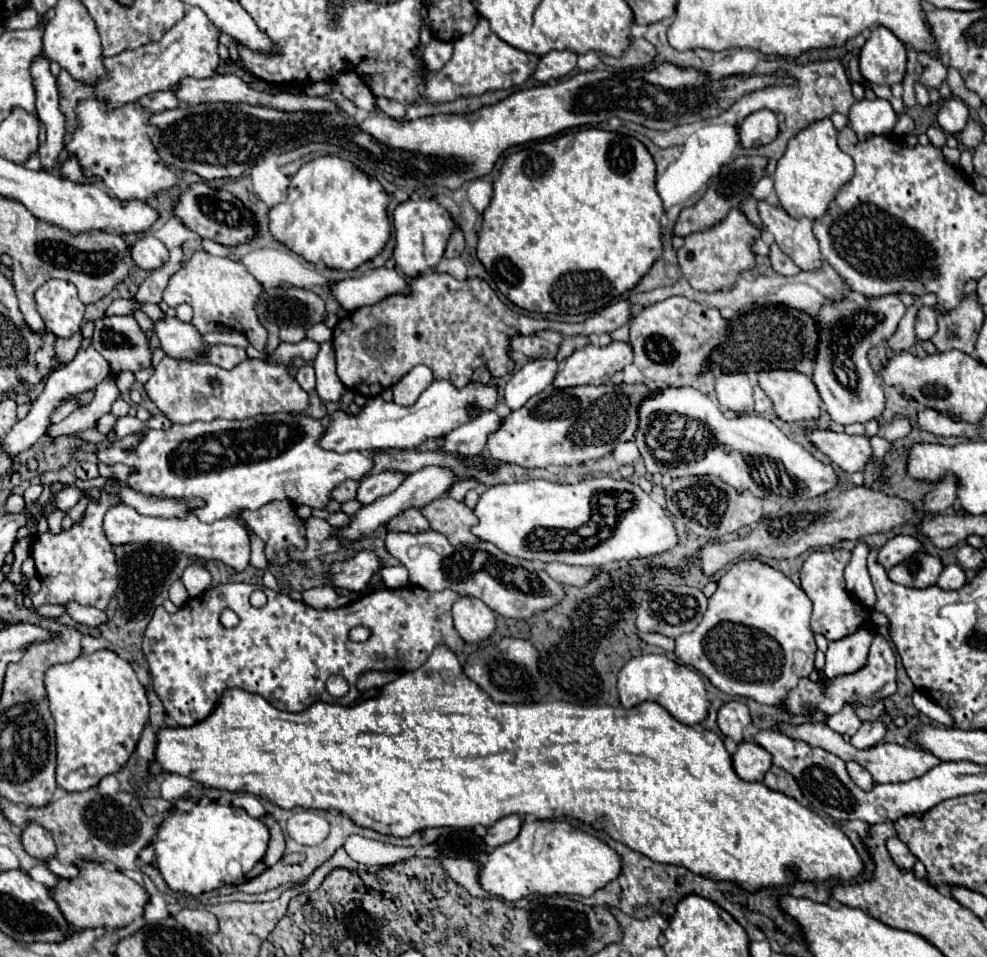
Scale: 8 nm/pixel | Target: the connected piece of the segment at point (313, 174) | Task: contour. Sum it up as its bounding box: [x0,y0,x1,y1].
[270,156,390,270]

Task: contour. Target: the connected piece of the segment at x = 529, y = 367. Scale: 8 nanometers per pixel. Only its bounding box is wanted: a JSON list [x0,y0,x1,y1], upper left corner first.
[504,360,558,410]

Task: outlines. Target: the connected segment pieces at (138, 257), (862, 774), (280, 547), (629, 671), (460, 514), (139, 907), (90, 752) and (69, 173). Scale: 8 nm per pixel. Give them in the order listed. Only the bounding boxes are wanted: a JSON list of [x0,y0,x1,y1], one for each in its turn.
[[132,236,168,270],[846,762,874,792],[240,502,306,564],[618,654,708,724],[422,496,480,546],[50,862,148,930],[46,650,148,792],[62,158,90,182]]

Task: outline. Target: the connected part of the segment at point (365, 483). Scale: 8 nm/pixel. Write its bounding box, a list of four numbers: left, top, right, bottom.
[356,472,406,504]

